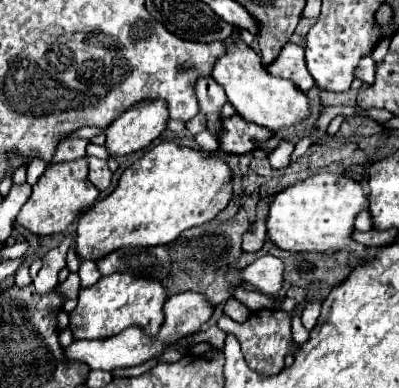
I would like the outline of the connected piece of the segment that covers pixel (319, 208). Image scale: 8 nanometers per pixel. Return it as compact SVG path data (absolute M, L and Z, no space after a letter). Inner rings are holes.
M331 171L311 173L303 181L279 191L267 213L267 237L275 247L283 251L311 251L311 253L335 253L347 251L357 259L367 257L367 249L351 239L355 217L369 207L369 199L363 193L363 185L345 175L335 175Z

